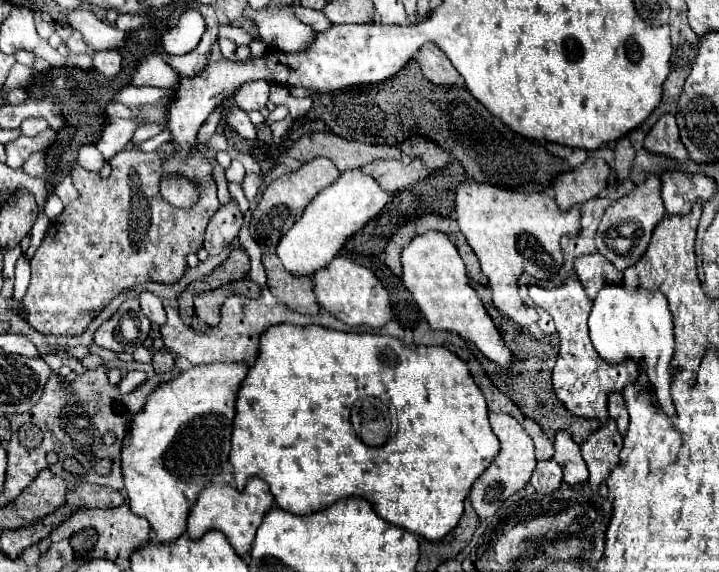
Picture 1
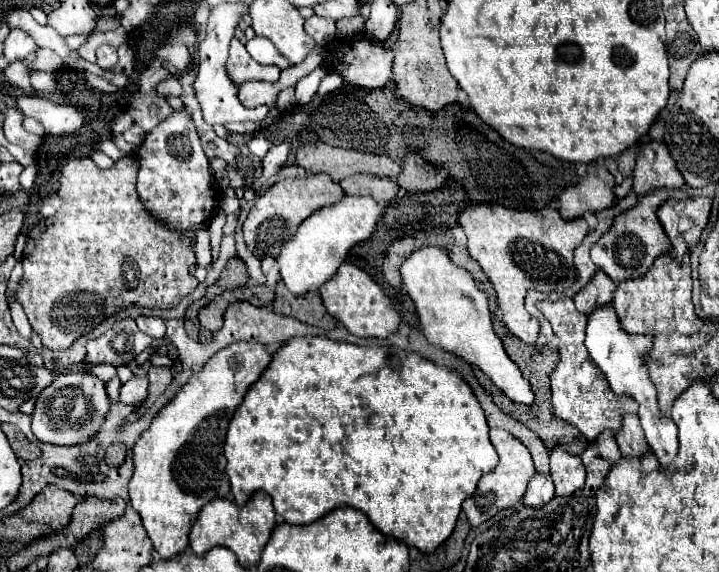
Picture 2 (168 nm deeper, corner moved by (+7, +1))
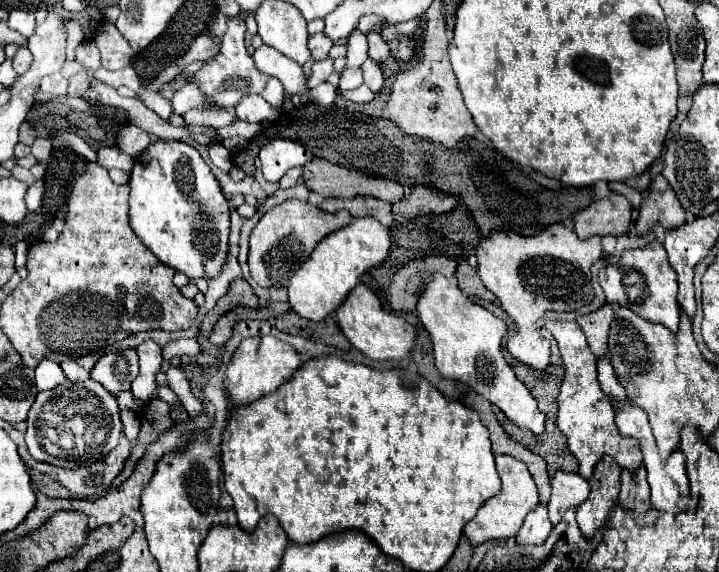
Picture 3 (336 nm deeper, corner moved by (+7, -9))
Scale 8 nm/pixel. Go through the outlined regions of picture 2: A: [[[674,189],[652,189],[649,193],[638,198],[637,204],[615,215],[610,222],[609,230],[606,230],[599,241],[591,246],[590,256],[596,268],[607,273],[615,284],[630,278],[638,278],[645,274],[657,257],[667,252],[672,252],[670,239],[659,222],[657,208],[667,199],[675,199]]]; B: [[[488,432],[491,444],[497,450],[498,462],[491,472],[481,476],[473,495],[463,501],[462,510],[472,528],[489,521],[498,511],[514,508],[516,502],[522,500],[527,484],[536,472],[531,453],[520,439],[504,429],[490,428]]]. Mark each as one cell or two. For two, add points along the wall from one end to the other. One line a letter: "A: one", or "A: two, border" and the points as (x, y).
A: one
B: one

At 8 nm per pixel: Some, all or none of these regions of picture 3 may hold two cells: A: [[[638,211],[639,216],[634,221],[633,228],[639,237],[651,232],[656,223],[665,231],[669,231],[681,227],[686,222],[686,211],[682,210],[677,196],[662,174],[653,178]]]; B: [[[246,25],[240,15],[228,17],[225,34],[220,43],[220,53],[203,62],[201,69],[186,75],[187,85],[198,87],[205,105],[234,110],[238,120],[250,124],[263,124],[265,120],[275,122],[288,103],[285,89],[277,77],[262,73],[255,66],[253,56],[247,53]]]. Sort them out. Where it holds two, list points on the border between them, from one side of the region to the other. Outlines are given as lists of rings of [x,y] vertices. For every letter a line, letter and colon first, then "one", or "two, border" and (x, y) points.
A: one
B: two, border (234, 109), (236, 104), (246, 94), (256, 94), (260, 95), (278, 113)

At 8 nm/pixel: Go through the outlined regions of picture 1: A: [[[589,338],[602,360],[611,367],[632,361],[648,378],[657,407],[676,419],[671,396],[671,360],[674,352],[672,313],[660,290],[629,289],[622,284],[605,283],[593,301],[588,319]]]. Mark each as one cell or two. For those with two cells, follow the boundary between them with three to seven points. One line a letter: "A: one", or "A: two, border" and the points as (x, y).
A: one

